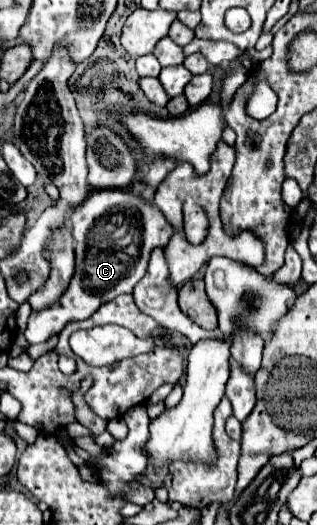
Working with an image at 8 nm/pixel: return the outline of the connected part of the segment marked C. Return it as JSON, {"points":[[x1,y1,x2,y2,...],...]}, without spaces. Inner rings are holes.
{"points":[[127,190,91,192,89,198,73,210,69,222,75,238,75,276,57,306,49,306,47,310,29,316,25,330,29,344,45,342,51,334,59,334,67,322,85,320,111,298,133,292,133,286,147,270,151,250,155,246,165,248,173,234,173,228,161,210,155,206,145,206,141,198,135,198,135,194],[123,226,125,230,119,232]]}

